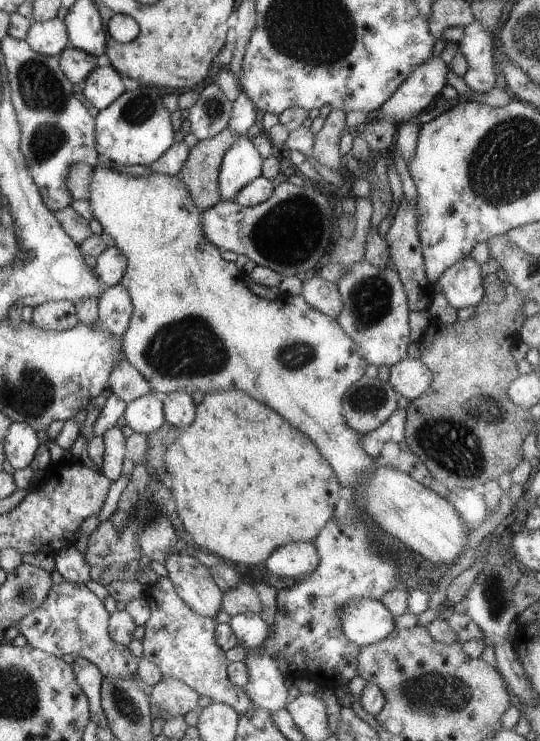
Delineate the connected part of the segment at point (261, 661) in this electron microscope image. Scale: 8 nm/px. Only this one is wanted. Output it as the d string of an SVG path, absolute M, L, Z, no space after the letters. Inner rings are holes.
M261 648L247 651L243 661L249 672L249 683L244 689L250 700L271 713L284 709L290 702L288 689L291 681L275 662Z

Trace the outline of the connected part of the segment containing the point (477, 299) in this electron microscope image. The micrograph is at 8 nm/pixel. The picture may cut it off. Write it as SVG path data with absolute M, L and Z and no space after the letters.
M470 255L449 266L438 282L442 286L441 293L450 306L461 309L477 307L486 300L481 265Z

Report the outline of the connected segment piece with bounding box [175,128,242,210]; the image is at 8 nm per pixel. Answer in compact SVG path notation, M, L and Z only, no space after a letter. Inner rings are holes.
M226 128L189 150L184 166L175 174L189 189L192 202L202 210L222 201L218 173L224 153L241 137Z

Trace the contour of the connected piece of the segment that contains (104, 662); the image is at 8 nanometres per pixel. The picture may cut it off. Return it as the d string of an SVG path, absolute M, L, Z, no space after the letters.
M70 581L54 584L46 600L28 613L16 625L27 638L28 644L54 656L73 656L93 662L108 678L132 679L137 673L140 658L133 656L127 646L114 642L109 635L109 616L102 600L85 584L77 585Z

